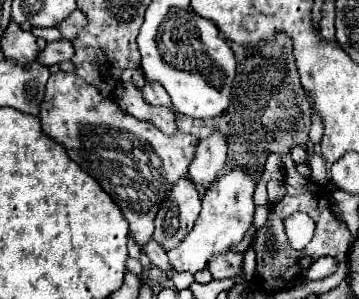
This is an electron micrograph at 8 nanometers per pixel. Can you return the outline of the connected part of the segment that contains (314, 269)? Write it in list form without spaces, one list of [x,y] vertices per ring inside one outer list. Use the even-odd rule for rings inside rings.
[[[324,256],[324,258],[318,258],[316,262],[312,262],[312,266],[306,272],[306,278],[308,280],[322,280],[322,278],[334,274],[336,268],[338,268],[338,260]]]

